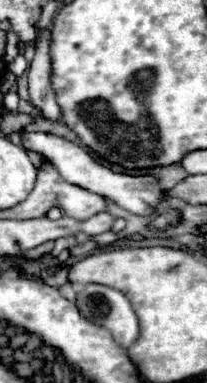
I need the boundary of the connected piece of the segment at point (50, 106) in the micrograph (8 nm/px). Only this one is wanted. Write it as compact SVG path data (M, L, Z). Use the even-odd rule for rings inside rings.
M43 27L37 39L37 53L29 67L29 95L31 103L37 105L45 117L57 121L61 109L51 89L51 29Z

